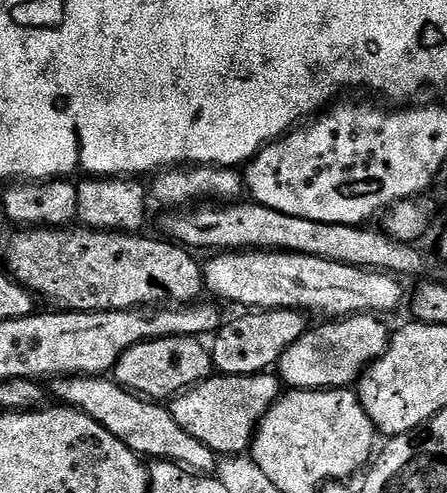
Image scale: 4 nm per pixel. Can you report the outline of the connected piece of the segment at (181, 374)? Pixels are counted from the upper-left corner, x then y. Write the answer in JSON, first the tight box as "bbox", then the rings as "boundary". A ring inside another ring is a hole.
{"bbox":[113,335,213,401],"boundary":[[[175,335],[172,339],[145,339],[122,355],[113,368],[113,378],[126,391],[134,391],[148,401],[174,400],[188,387],[195,387],[213,374],[211,352],[199,343],[202,342],[190,335]]]}

